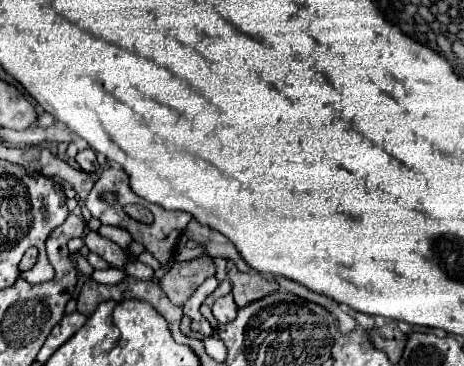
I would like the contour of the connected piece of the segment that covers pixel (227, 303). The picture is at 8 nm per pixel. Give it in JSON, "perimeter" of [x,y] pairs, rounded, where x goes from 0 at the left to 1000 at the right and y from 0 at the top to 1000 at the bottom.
{"perimeter":[[[485,806],[485,811],[468,817],[463,833],[459,833],[459,861],[463,861],[463,872],[468,872],[472,888],[502,877],[506,861],[511,861],[511,839],[506,839],[502,811],[498,806]]]}

